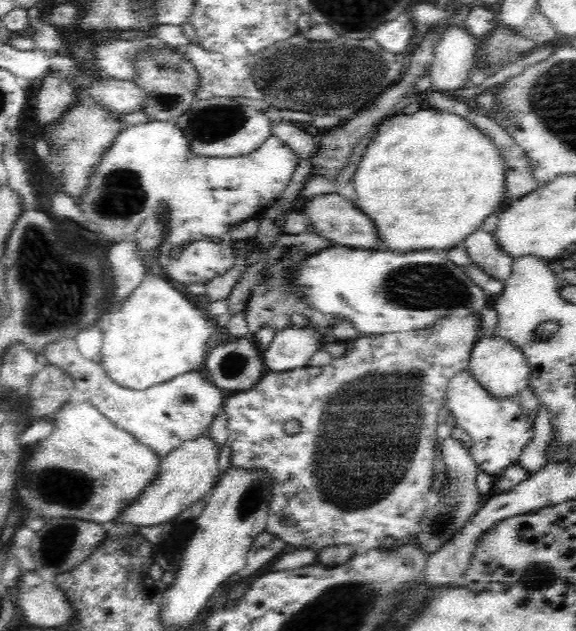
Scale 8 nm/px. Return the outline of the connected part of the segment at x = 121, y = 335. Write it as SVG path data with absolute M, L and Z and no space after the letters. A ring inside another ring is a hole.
M152 268L146 274L126 302L110 314L110 328L104 334L100 356L100 364L108 376L130 390L146 390L186 372L196 372L212 348L210 336L222 324L202 308L196 308L180 286L154 276Z

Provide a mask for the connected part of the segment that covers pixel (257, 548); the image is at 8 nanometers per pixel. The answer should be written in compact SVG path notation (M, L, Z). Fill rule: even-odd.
M262 532L260 536L256 536L254 544L250 546L250 550L246 554L246 566L234 578L246 578L246 576L256 574L260 568L264 568L266 564L276 560L276 556L282 554L284 546L286 544L278 536Z

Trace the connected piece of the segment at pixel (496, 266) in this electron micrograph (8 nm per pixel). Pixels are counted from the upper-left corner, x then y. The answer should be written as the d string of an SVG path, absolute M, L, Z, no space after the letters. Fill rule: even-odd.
M476 230L472 236L464 238L462 248L466 248L466 252L470 254L470 258L490 276L504 280L512 274L512 264L514 258L510 254L506 254L498 240L494 238L494 234L488 234L486 230Z

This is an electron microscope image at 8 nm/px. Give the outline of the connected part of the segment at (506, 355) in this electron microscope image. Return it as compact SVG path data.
M480 336L478 342L472 348L472 356L468 362L468 372L494 396L494 398L510 398L514 394L520 394L524 388L528 388L530 384L530 366L526 356L520 352L520 348L516 348L514 344L510 344L506 338L502 336Z

